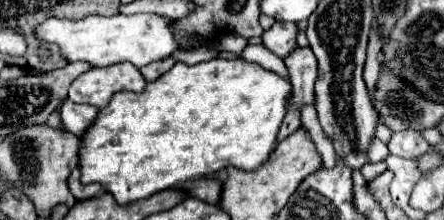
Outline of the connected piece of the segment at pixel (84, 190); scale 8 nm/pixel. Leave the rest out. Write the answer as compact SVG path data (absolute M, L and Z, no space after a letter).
M73 169L71 177L69 177L69 189L73 193L73 197L77 201L83 201L83 199L91 199L91 197L97 197L103 193L103 187L99 183L93 183L93 185L83 185L81 183L81 169Z

